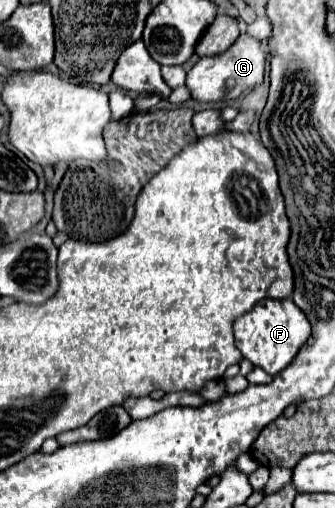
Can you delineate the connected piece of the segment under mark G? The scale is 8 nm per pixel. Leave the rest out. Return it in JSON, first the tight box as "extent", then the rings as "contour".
{"extent":[186,33,266,103],"contour":[[[242,33],[236,39],[236,43],[230,49],[226,49],[222,55],[200,59],[188,71],[186,87],[190,89],[192,99],[202,101],[202,103],[236,99],[242,91],[254,89],[262,83],[262,79],[264,79],[264,61],[266,61],[266,49],[262,47],[262,43]]]}

